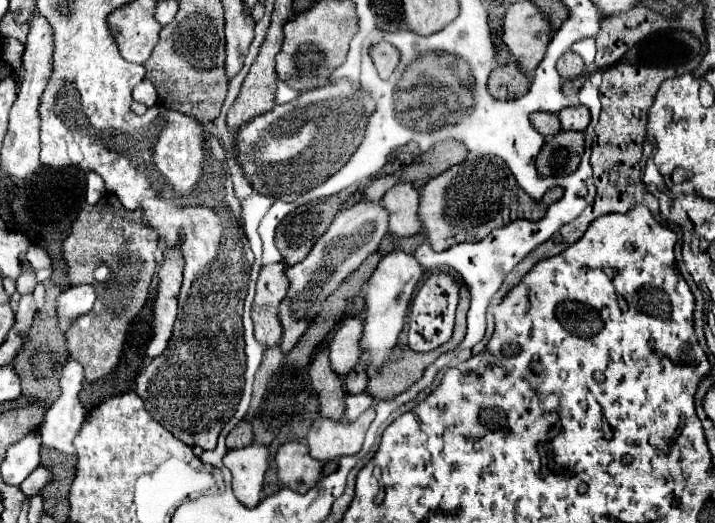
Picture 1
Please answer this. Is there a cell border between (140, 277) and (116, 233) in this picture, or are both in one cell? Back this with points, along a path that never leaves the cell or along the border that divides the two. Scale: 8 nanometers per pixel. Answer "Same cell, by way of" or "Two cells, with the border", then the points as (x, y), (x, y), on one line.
Same cell, by way of (125, 257)

